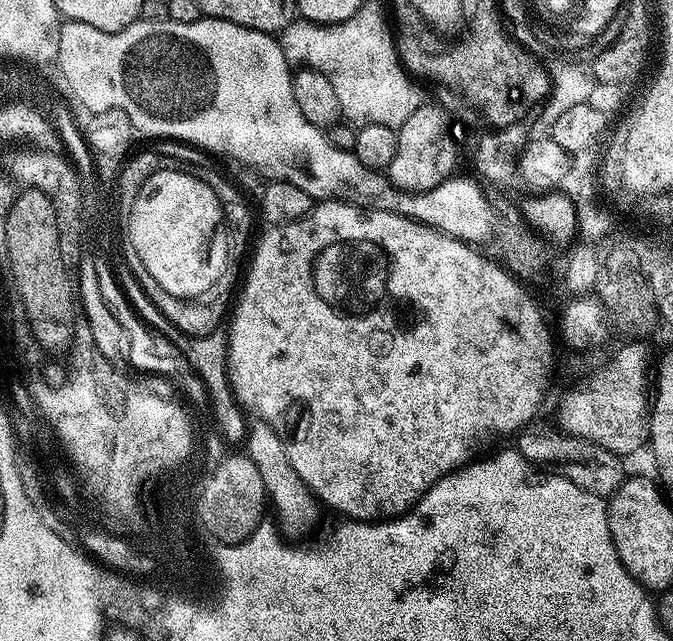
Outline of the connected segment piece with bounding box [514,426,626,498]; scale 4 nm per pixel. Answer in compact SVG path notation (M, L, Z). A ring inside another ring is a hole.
M525 427L515 437L517 440L514 440L516 451L522 453L529 464L555 470L570 482L574 482L574 486L605 498L611 496L614 490L618 490L620 483L626 478L625 461L610 450L603 449L602 446L596 445L584 437L569 435L564 430L555 432L552 428L536 427ZM540 464L545 464L545 466Z

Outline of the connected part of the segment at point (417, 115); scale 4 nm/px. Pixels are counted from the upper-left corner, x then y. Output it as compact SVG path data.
M431 102L421 104L418 110L414 110L414 114L410 114L410 118L406 118L406 122L402 122L396 133L398 150L386 172L405 189L424 192L427 188L438 186L457 171L456 140L452 137L453 117L449 109L444 108Z

